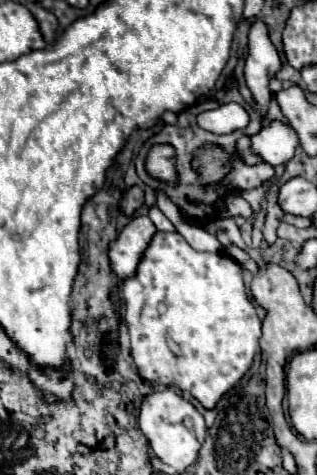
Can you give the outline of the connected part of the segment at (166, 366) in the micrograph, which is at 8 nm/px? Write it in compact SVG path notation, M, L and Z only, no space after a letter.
M157 232L141 256L135 276L121 284L121 294L125 300L123 316L131 334L131 356L143 380L179 386L181 390L189 390L205 408L213 408L251 368L255 350L259 348L261 320L247 298L243 270L233 258L197 252L177 232Z

